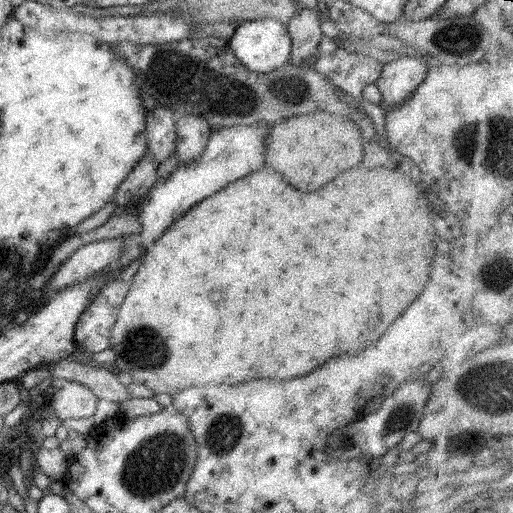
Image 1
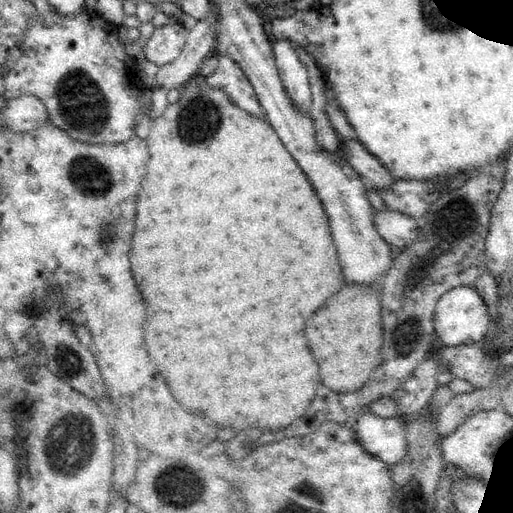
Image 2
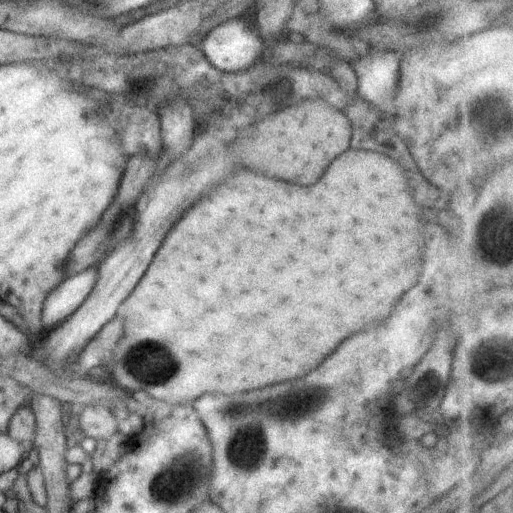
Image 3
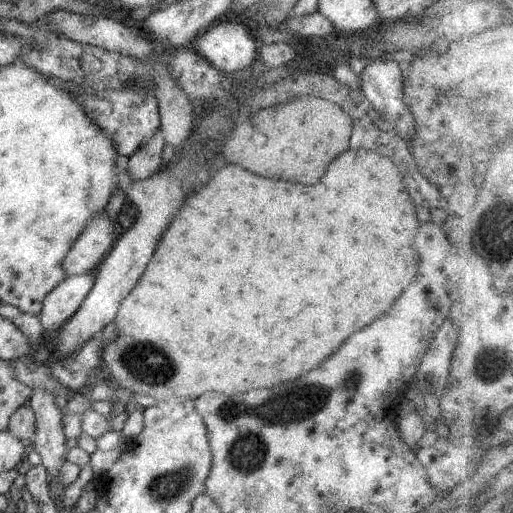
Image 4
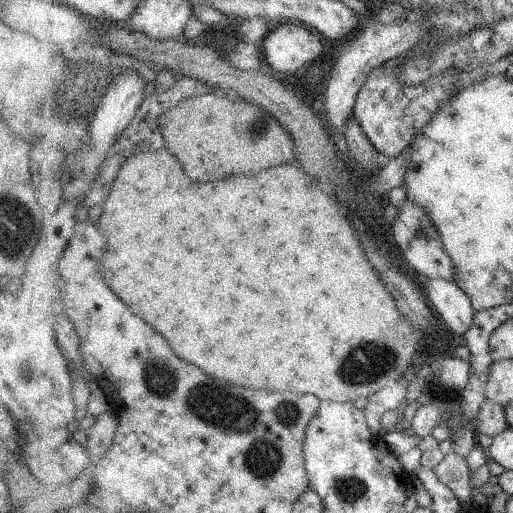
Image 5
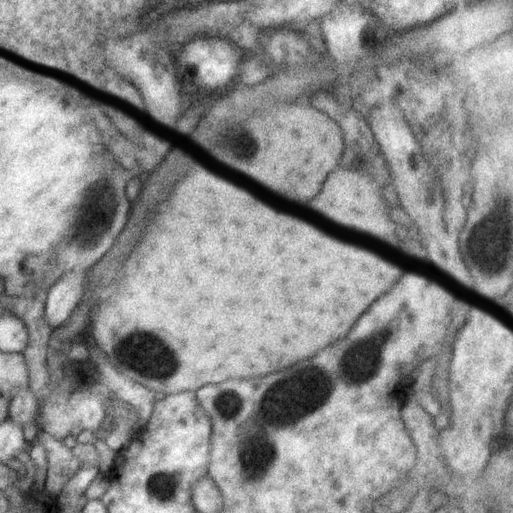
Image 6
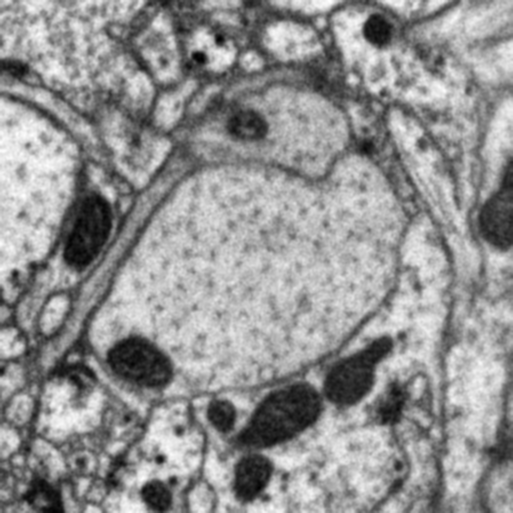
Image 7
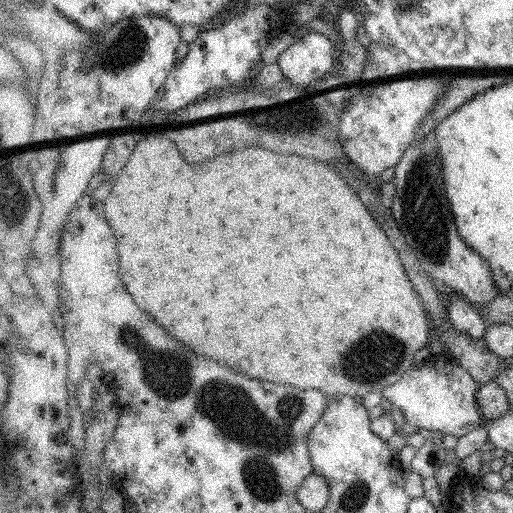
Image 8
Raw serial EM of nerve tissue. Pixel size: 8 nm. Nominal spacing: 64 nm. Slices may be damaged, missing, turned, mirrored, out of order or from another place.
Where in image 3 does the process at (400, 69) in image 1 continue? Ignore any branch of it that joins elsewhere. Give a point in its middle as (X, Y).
(378, 75)

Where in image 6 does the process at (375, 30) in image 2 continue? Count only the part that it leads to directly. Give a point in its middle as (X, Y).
(0, 177)

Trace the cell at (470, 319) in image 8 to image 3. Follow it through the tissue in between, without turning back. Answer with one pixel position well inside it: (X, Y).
(63, 302)

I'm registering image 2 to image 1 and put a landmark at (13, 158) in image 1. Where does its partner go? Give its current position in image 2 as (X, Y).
(415, 48)

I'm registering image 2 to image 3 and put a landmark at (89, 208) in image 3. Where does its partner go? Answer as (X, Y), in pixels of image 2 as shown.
(365, 120)

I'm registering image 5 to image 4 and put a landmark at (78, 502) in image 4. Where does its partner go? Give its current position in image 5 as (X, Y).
(434, 502)

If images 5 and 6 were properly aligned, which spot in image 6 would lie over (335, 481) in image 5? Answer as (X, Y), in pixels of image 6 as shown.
(181, 474)

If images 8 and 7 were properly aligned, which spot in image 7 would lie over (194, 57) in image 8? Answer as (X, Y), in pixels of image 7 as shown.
(320, 46)

